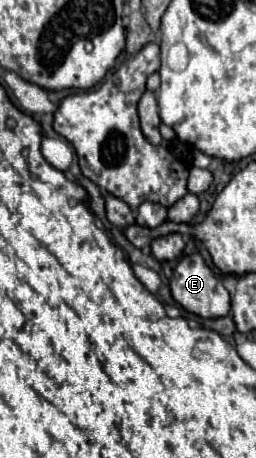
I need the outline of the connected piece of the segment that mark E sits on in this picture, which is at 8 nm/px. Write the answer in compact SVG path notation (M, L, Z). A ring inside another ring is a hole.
M199 252L179 258L177 266L173 268L173 276L169 278L169 288L171 288L173 300L179 302L187 312L197 314L199 318L205 318L205 320L207 318L223 318L231 310L229 292L225 290L221 278L215 276L215 272L205 264L205 260Z

